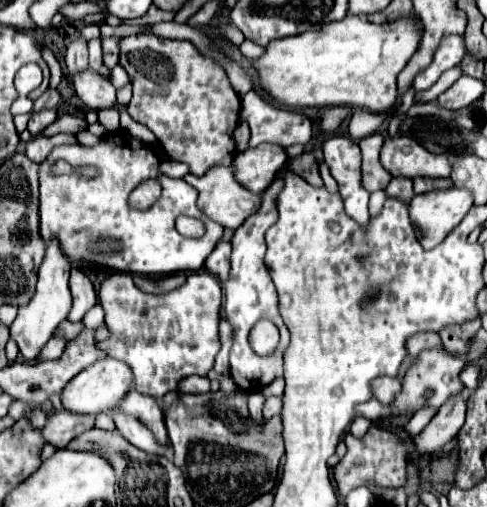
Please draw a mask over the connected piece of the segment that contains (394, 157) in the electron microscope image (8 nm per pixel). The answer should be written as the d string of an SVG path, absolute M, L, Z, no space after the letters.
M409 137L387 139L381 149L381 163L393 177L449 177L451 163L447 155L429 153Z

